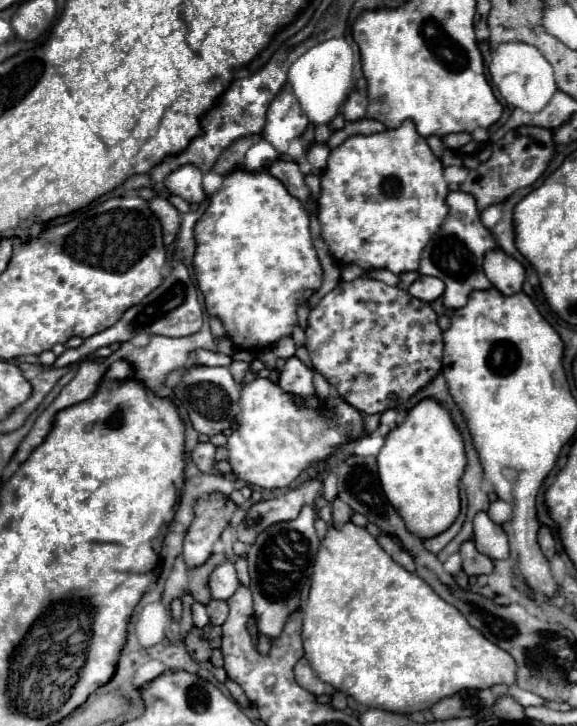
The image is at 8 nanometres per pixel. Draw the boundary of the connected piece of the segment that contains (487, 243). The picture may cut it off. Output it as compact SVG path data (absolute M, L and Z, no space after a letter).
M451 191L447 195L449 213L441 223L441 229L435 233L433 241L425 247L421 255L421 275L433 275L445 283L443 305L447 309L459 309L467 303L469 293L475 289L489 289L491 281L483 273L483 255L493 249L497 243L491 231L481 223L481 211L477 209L477 201L471 193Z

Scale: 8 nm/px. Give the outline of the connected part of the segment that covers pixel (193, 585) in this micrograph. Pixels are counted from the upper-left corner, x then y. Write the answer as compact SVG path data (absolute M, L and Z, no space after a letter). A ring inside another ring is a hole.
M211 555L203 565L189 569L189 593L195 597L195 601L199 603L209 603L211 595L209 595L209 575L211 571L221 565L225 561L225 555Z

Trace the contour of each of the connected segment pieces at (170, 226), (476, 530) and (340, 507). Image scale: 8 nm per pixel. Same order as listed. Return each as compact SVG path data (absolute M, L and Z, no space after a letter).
M161 197L149 201L149 207L151 207L151 211L161 219L165 245L175 243L177 233L179 233L179 227L181 227L181 213L179 213L167 199L161 199Z
M485 511L477 513L473 519L473 541L479 553L485 553L491 559L509 557L509 539L501 525L493 523Z
M337 499L337 501L333 503L333 525L335 525L335 527L341 527L343 523L347 523L351 515L353 515L353 509L347 507L341 499Z

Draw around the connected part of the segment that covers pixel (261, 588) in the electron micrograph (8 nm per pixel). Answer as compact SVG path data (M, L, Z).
M305 505L297 519L281 521L265 529L265 533L257 537L257 541L251 545L247 553L251 575L249 589L253 593L255 621L259 635L267 635L269 639L279 637L287 617L301 607L299 593L307 577L311 575L311 567L319 549L319 537L315 533L313 523L315 523L315 509L311 505Z

